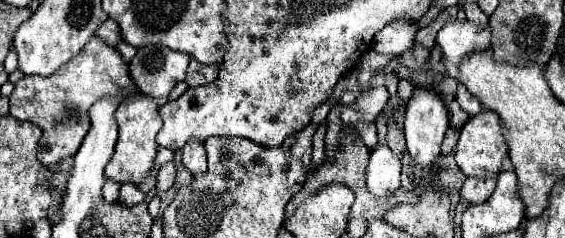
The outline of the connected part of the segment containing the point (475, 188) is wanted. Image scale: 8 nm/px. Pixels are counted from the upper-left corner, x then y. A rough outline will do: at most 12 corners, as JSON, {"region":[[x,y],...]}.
{"region":[[470,177],[460,189],[468,203],[484,203],[496,187],[496,177]]}

